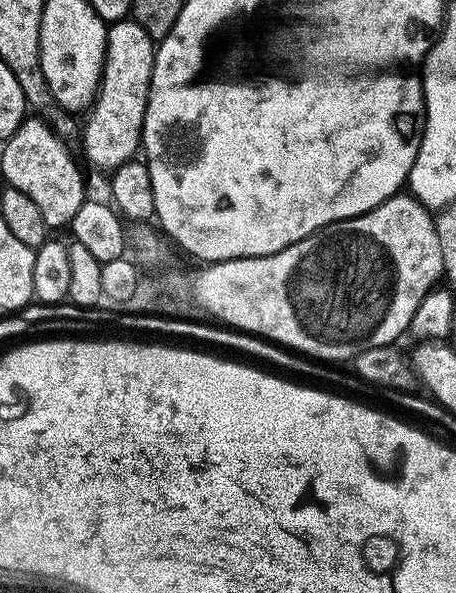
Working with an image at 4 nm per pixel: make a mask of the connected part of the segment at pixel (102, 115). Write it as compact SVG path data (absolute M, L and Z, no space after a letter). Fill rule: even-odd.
M127 17L107 26L106 60L102 66L102 80L98 86L98 96L95 97L89 108L88 114L85 116L85 118L87 117L86 123L84 119L84 126L80 131L82 151L86 154L87 161L92 166L106 171L105 173L113 173L120 165L131 162L139 154L142 146L142 126L148 105L155 50L156 41L152 37L148 37L148 33L144 33L144 29L140 29L140 25L136 25L133 19Z

